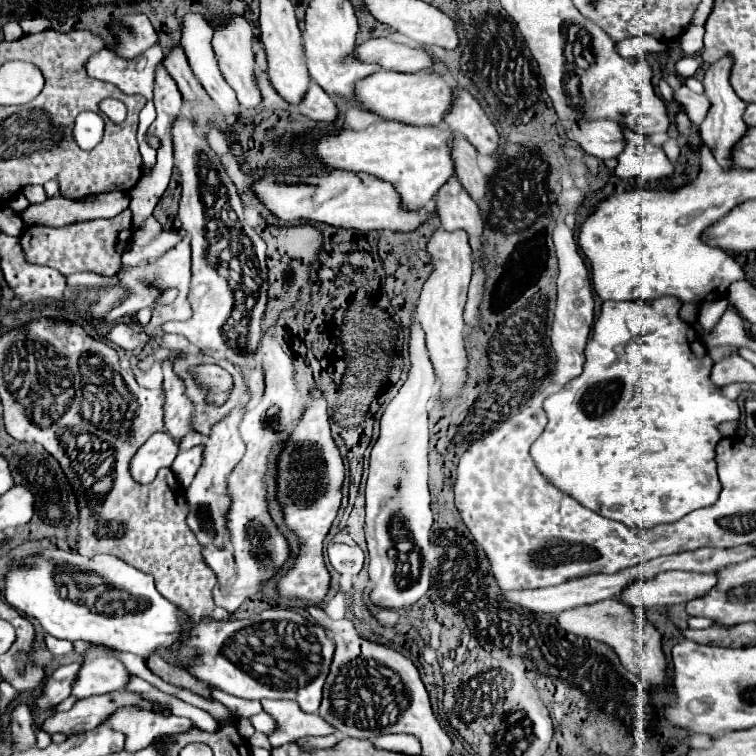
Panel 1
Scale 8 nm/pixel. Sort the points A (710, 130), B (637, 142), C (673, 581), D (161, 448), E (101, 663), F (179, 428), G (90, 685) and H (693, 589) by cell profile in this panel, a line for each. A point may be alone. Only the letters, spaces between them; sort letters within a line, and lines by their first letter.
A
B
C H
D
E G
F

